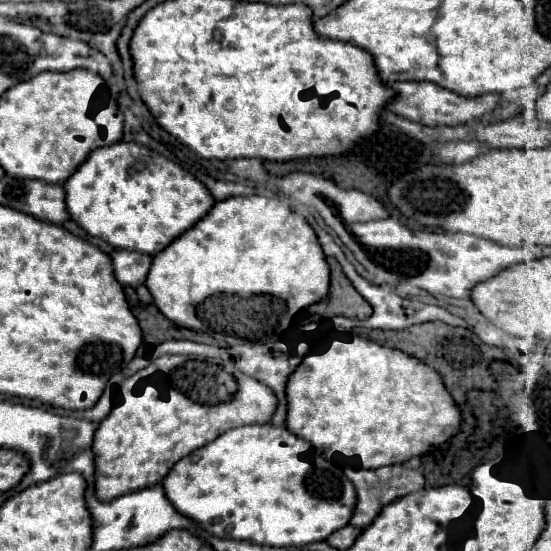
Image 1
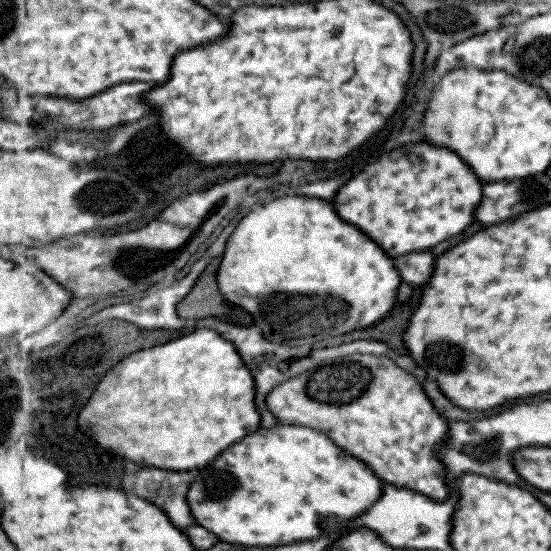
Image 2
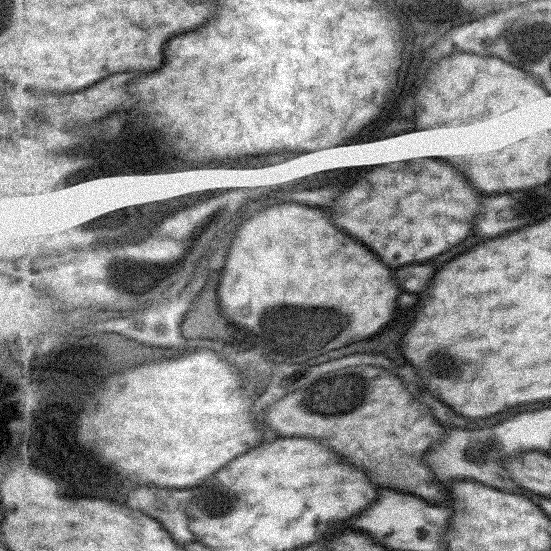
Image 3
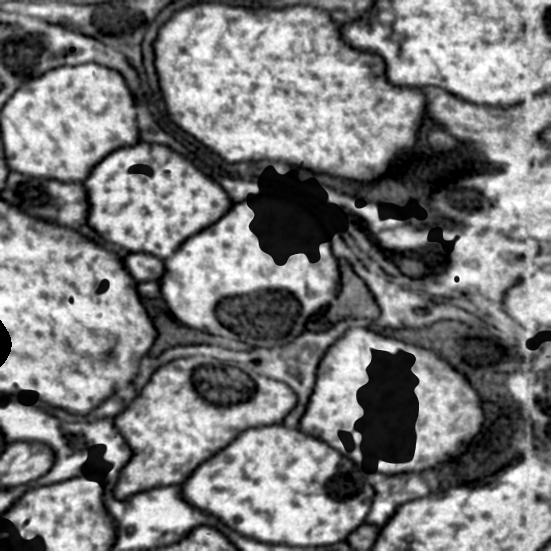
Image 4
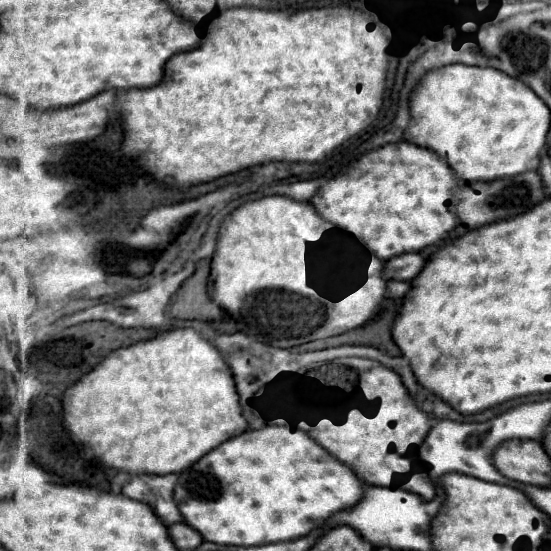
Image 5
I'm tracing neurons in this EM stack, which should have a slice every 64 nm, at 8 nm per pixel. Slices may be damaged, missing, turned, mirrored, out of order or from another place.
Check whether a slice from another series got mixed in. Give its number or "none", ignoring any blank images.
none

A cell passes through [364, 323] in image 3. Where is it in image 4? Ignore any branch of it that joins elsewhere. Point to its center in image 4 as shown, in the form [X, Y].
[267, 265]

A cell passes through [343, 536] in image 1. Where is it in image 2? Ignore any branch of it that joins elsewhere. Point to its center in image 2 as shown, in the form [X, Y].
[201, 539]

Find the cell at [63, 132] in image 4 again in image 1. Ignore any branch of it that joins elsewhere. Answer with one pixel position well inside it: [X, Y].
[44, 129]

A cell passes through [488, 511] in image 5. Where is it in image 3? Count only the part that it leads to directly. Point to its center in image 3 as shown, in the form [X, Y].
[502, 539]

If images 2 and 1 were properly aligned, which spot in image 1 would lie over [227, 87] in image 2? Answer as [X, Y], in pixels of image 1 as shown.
[323, 87]

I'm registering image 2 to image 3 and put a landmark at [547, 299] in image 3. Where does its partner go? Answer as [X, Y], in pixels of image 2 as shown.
[544, 289]

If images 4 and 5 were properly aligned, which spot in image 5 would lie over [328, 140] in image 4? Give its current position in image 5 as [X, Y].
[222, 140]

